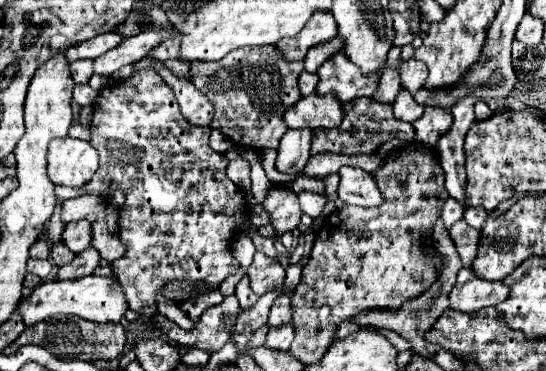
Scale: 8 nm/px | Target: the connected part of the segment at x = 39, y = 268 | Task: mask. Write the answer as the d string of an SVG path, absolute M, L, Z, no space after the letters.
M30 258L28 264L26 264L26 270L30 274L36 274L42 280L46 280L50 276L50 262L48 260L34 260L34 258Z

